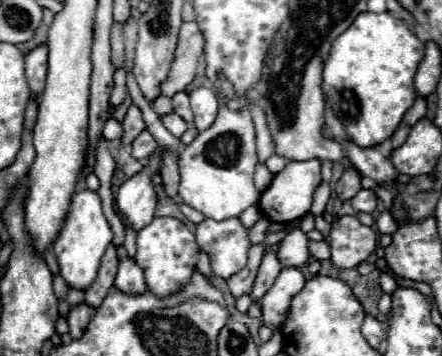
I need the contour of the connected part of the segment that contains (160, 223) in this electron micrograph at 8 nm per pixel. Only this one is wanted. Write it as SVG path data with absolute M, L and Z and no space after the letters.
M153 218L149 226L139 230L135 260L145 272L147 288L155 296L167 296L189 282L191 274L195 272L197 252L199 246L195 242L195 234L183 222L175 218Z

